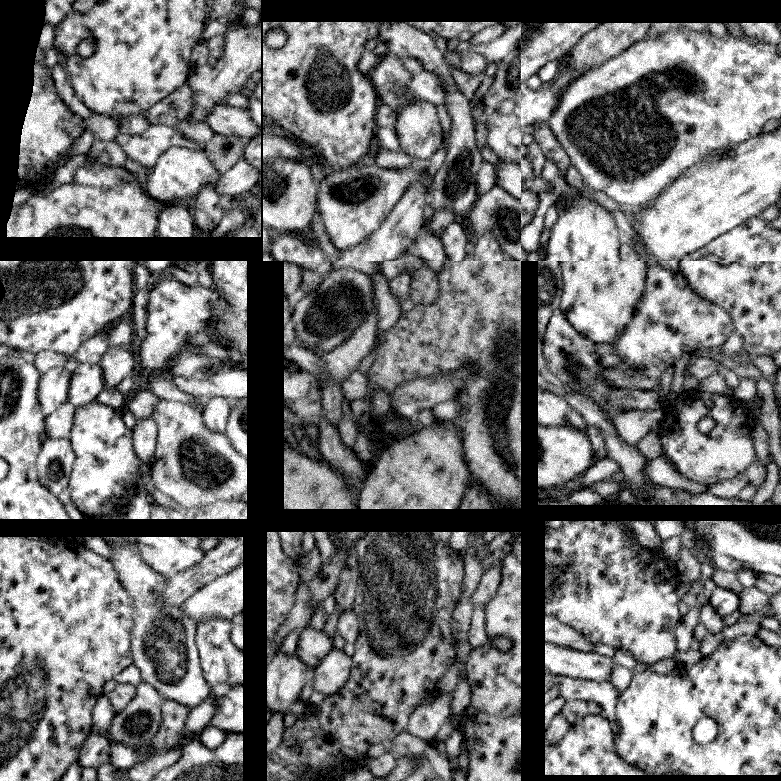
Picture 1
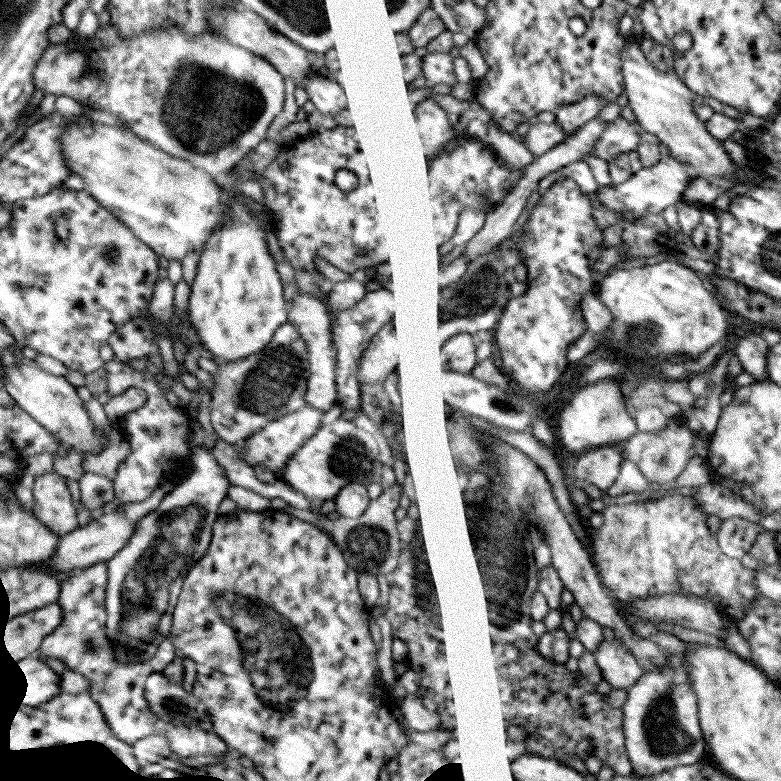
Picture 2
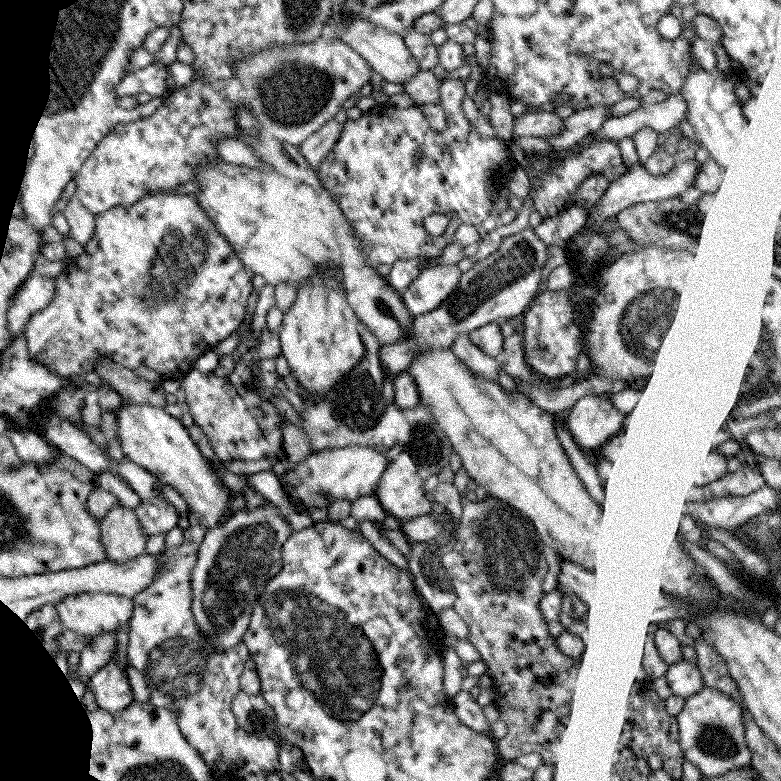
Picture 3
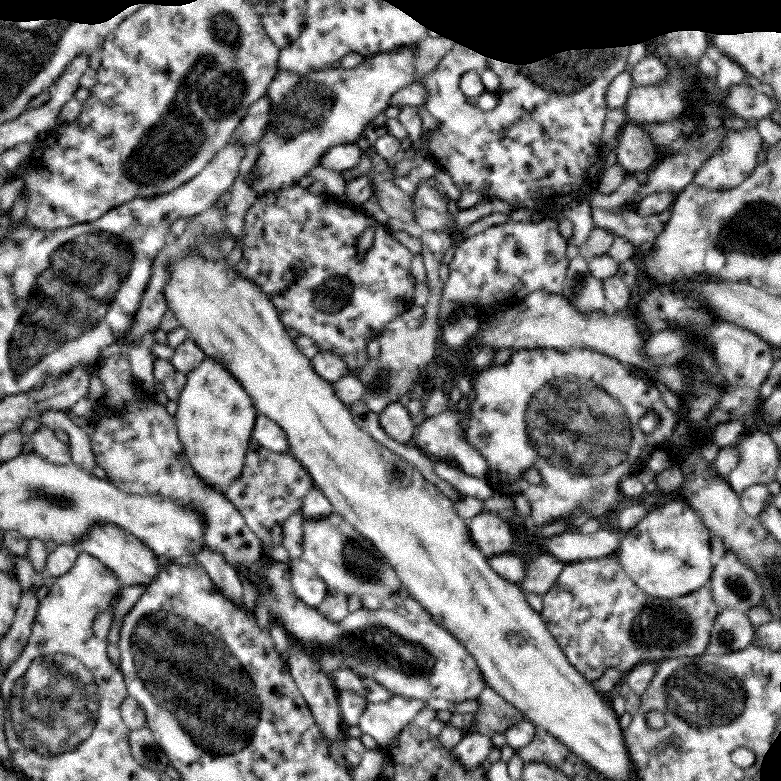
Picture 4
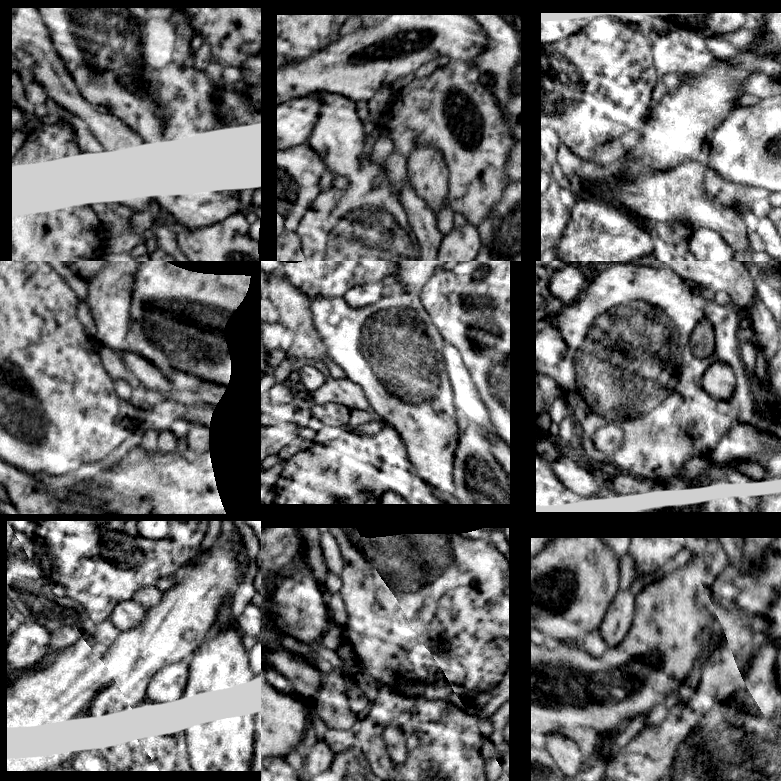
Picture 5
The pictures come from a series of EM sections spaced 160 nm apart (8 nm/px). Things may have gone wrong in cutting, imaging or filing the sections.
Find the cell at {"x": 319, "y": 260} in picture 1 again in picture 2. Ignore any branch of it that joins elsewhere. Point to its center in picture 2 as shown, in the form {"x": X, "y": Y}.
{"x": 601, "y": 466}

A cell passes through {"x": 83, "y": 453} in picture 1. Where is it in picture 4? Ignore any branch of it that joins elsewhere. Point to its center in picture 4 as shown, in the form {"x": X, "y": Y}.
{"x": 668, "y": 554}

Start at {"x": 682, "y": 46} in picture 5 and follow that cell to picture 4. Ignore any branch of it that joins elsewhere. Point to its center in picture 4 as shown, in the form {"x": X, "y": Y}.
{"x": 541, "y": 574}

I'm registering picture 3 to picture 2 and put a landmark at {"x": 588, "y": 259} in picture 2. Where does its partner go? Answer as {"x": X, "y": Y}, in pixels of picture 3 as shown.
{"x": 612, "y": 244}

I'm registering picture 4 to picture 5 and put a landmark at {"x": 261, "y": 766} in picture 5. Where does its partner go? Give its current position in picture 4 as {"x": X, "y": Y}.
{"x": 667, "y": 299}

